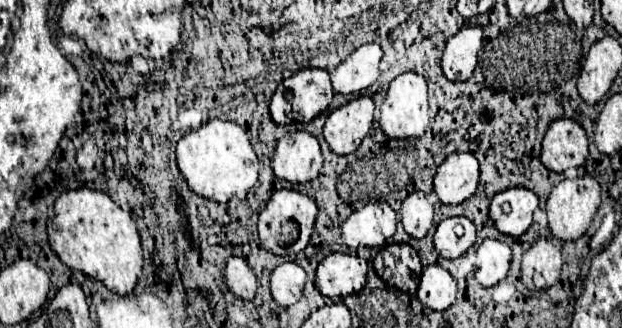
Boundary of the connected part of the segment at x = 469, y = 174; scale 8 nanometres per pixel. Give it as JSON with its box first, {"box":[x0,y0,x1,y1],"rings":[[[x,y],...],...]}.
{"box":[434,153,479,205],"rings":[[[472,153],[448,155],[434,177],[434,193],[444,205],[460,205],[470,199],[479,184],[479,163]]]}

